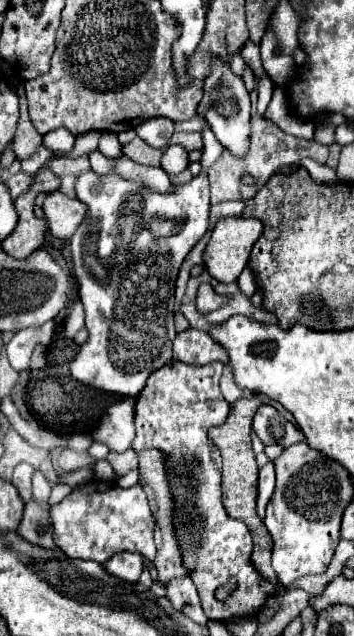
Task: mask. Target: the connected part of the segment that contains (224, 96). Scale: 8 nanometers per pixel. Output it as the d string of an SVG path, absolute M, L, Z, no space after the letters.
M219 55L211 57L211 71L203 79L203 99L197 105L197 117L205 119L219 143L225 149L233 151L237 157L243 157L249 147L249 109L249 91L243 79L231 71L231 65L227 65L225 59L221 59Z

